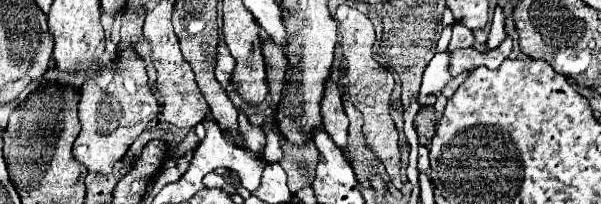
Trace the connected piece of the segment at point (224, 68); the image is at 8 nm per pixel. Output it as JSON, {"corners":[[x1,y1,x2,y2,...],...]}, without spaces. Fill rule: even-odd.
{"corners":[[217,51,215,53,215,59,217,59,217,63,215,63,215,77,223,85,223,89,227,89,227,93,231,93,229,91,231,89,229,77,231,77,231,71,235,67,235,61,231,59,229,51]]}

